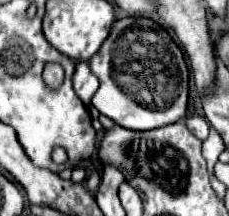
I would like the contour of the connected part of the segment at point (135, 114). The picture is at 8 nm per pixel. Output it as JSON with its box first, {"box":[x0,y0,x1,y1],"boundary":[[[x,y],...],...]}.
{"box":[90,19,188,129],"boundary":[[[118,19],[110,37],[90,59],[90,69],[100,81],[100,89],[94,93],[92,105],[124,129],[158,129],[176,123],[186,115],[188,65],[172,33],[152,19]]]}

